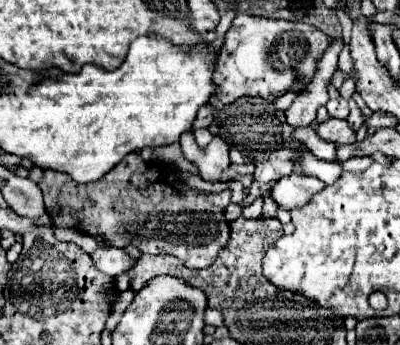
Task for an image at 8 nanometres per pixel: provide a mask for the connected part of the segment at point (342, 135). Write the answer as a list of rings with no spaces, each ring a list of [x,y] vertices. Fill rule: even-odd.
[[[330,118],[328,122],[318,124],[316,132],[320,138],[334,142],[334,144],[354,144],[356,142],[356,132],[350,128],[350,124],[346,120]]]

